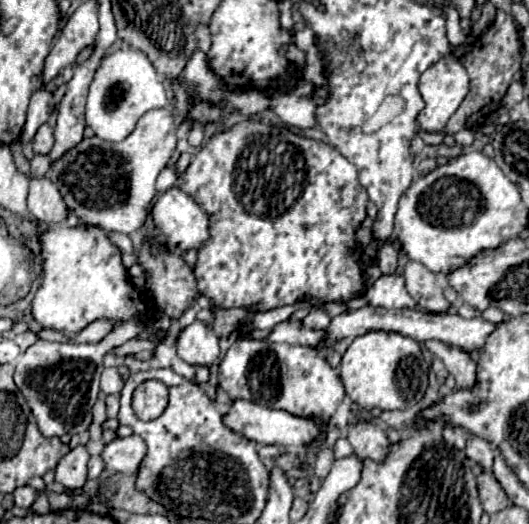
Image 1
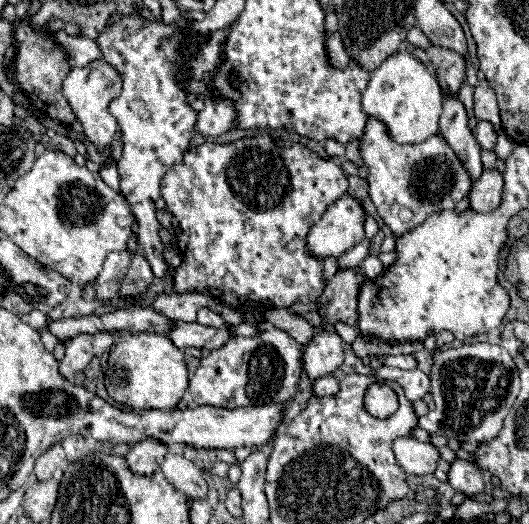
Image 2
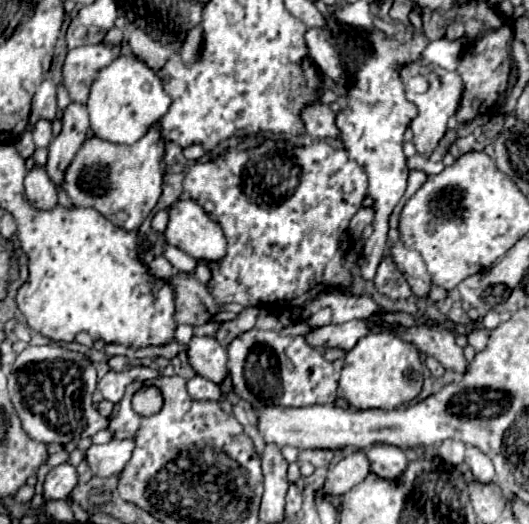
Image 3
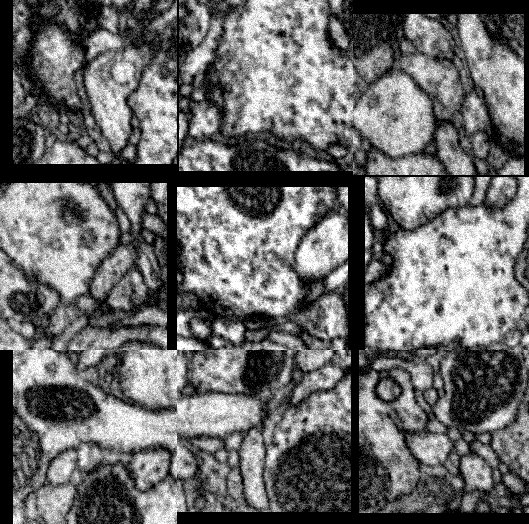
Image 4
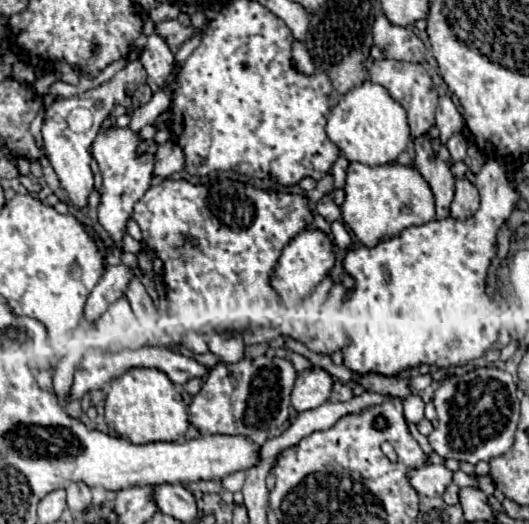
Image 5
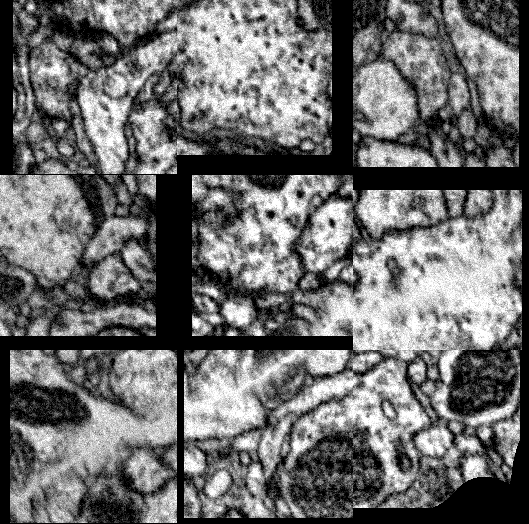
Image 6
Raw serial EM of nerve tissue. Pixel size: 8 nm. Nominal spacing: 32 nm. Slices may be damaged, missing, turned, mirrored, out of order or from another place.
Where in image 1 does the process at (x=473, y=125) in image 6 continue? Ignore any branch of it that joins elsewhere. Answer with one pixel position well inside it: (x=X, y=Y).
(x=42, y=143)

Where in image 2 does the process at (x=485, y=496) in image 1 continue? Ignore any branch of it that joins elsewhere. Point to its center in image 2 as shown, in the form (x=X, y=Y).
(x=39, y=500)

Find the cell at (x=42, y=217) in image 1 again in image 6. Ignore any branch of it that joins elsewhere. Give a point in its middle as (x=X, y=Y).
(x=479, y=200)

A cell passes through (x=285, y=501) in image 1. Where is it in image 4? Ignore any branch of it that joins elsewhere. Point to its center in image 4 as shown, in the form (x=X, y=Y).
(x=252, y=452)

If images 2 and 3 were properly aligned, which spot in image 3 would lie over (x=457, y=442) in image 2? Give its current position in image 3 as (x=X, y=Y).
(x=71, y=442)

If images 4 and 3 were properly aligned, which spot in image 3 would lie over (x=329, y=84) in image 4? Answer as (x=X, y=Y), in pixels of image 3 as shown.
(x=201, y=88)

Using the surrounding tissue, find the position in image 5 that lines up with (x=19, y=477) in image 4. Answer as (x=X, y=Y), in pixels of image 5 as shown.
(x=8, y=517)

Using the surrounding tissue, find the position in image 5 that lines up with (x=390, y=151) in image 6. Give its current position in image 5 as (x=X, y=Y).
(x=381, y=177)

